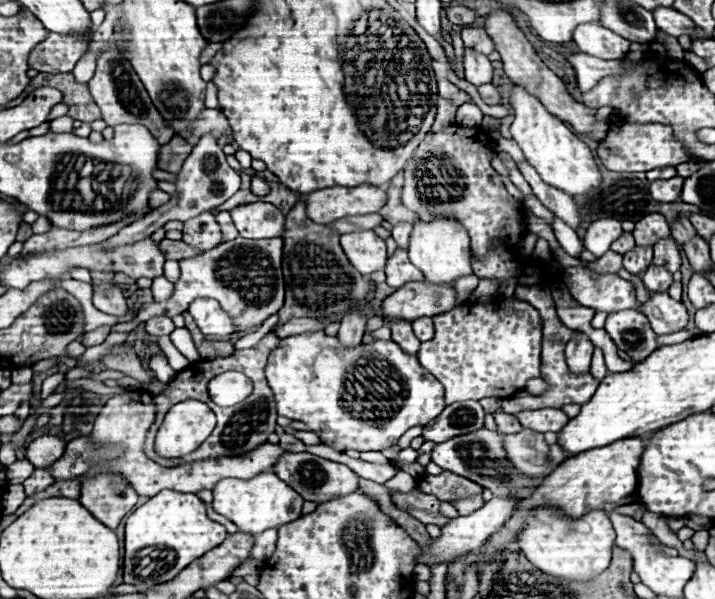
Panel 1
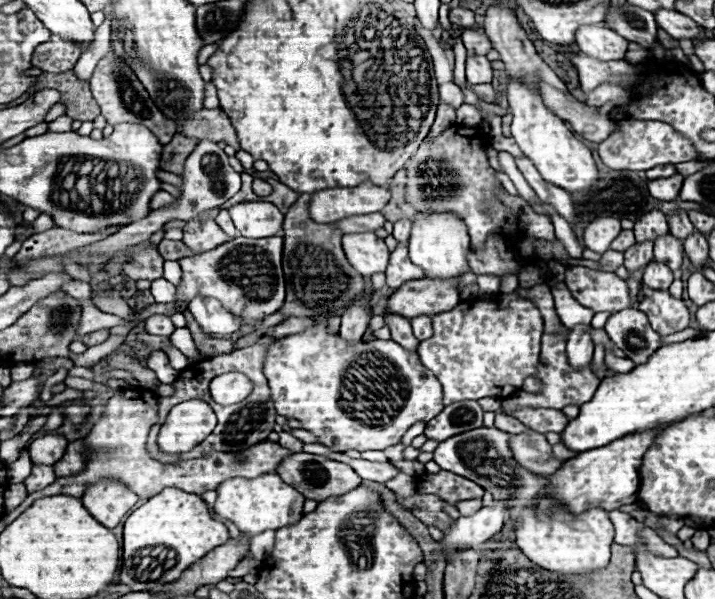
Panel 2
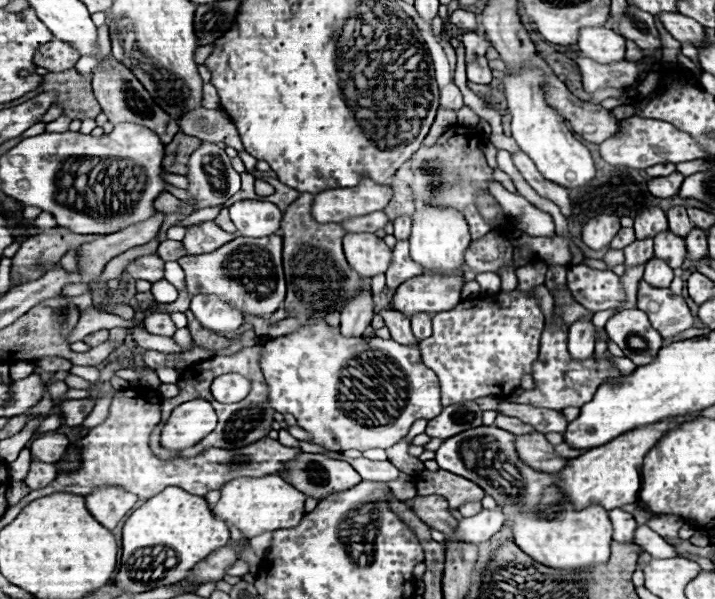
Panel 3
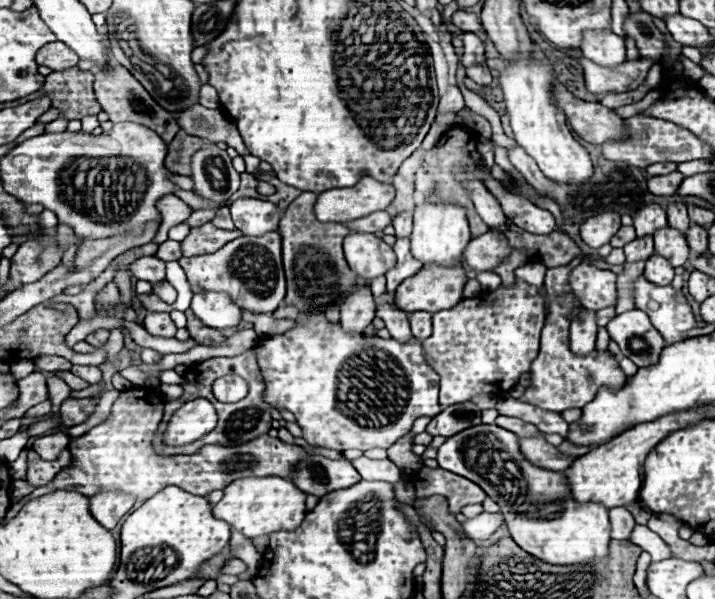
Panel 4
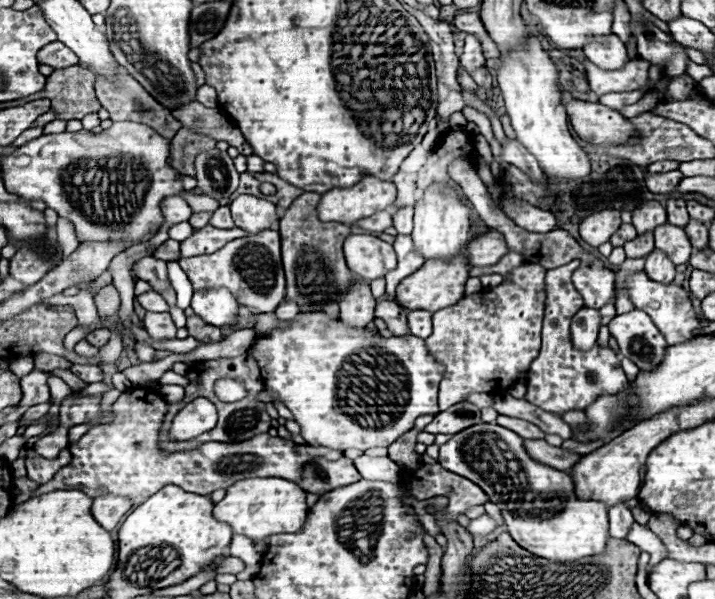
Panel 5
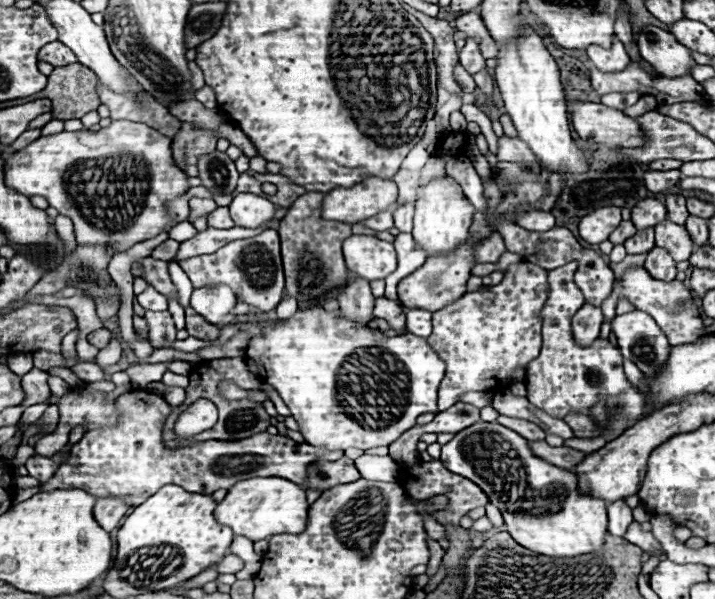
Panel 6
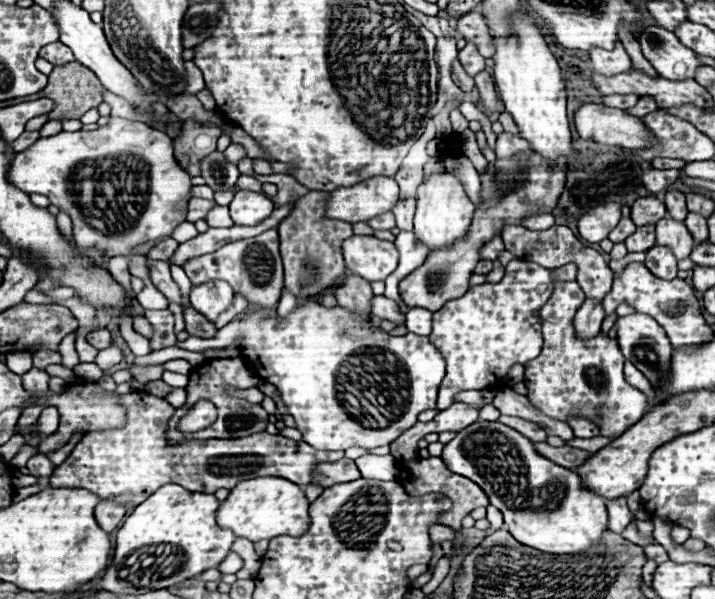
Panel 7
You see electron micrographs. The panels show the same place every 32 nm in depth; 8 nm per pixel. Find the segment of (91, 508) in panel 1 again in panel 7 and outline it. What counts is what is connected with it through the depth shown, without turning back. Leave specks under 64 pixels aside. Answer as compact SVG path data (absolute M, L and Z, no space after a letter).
M100 500L94 508L96 522L106 532L112 532L114 528L118 528L124 514L126 514L126 508L120 502L114 502L114 500Z

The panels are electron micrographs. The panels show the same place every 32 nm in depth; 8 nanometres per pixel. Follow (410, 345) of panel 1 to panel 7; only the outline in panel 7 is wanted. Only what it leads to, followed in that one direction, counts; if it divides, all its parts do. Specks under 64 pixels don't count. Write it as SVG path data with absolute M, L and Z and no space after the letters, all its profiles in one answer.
M386 296L372 298L372 314L378 318L384 318L384 320L390 320L396 326L404 324L404 314L400 312L400 306L394 300L388 300Z

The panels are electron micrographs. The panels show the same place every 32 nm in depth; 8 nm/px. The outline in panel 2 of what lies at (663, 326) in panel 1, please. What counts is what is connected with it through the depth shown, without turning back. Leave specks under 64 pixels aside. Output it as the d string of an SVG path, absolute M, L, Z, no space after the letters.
M642 286L646 298L638 304L640 310L650 318L652 328L660 336L668 336L688 328L690 314L682 300L676 300L668 294L668 290L650 290Z

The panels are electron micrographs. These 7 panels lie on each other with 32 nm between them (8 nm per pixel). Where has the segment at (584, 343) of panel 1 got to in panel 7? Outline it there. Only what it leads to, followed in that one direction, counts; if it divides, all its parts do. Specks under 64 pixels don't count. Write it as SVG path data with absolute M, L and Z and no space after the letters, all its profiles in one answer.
M588 298L574 316L574 330L580 336L580 340L590 340L600 332L602 320L604 320L602 304L596 304L596 300Z

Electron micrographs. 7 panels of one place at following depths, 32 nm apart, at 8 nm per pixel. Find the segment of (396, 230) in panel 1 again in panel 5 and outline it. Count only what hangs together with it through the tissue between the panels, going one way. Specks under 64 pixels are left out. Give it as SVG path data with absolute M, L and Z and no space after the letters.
M402 208L394 214L394 228L398 230L398 234L410 234L412 232L412 214L414 208Z

